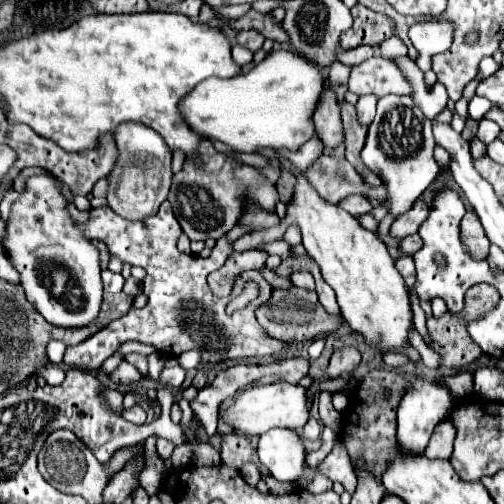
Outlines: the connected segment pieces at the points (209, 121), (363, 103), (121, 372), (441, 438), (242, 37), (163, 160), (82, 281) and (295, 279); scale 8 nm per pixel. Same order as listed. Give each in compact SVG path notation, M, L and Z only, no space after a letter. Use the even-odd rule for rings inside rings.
M288 50L270 52L250 72L234 78L206 78L178 104L186 124L202 138L222 142L234 152L258 148L298 150L314 132L312 112L324 90L322 70Z
M362 96L356 104L356 112L358 112L358 122L364 126L370 126L370 122L374 120L376 114L376 96Z
M126 360L116 368L116 372L110 374L112 380L116 380L116 384L134 384L134 382L140 382L142 380L142 374L136 370L136 366L128 364Z
M442 420L436 428L434 434L428 442L428 448L424 450L424 454L428 458L450 458L452 454L452 444L456 438L456 428L450 420Z
M246 30L246 32L240 32L236 36L236 42L244 48L248 48L250 52L258 52L262 48L262 42L264 42L264 36L254 32L254 30Z
M124 122L114 132L116 148L118 148L118 162L116 168L108 174L108 206L126 220L146 220L148 216L156 214L156 208L166 200L172 184L172 150L164 140L158 136L156 130L136 124L136 122ZM136 168L136 174L142 178L134 188L128 184L128 172ZM122 170L126 170L122 174Z
M32 176L26 182L26 192L14 202L10 222L6 226L4 248L12 264L22 276L22 286L26 290L26 298L34 304L34 308L54 326L64 328L84 328L92 324L102 306L102 280L100 280L100 264L98 250L82 236L76 228L74 220L66 212L66 200L60 194L56 182L50 176Z
M308 270L294 272L290 278L292 278L292 284L294 284L294 286L306 288L306 290L314 290L314 276L312 276Z

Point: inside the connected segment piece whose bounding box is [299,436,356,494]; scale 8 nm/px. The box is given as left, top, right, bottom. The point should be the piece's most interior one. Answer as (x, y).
(337, 466)

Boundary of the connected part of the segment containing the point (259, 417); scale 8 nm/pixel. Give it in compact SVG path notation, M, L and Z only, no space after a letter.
M268 384L268 386L258 386L252 390L246 390L236 404L224 414L224 418L234 426L234 432L238 434L246 434L246 436L260 436L264 434L268 428L290 428L290 430L300 430L308 418L310 418L310 410L308 410L308 400L306 400L306 388L300 384Z

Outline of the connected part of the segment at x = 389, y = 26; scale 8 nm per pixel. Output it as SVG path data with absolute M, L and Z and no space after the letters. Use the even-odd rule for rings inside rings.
M362 4L354 6L352 16L354 26L340 36L340 46L344 50L352 50L362 44L370 44L372 48L376 48L394 34L394 22L388 16L372 12Z

